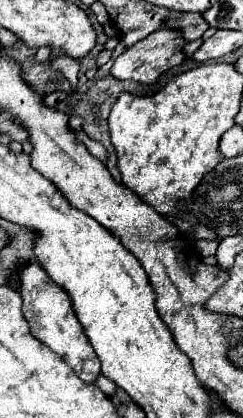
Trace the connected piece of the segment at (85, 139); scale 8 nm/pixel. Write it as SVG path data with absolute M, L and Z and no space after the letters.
M76 131L75 133L77 138L87 146L87 149L95 156L95 158L99 158L103 164L107 164L107 150L105 150L105 146L103 146L101 142L91 140L89 136L81 131Z

